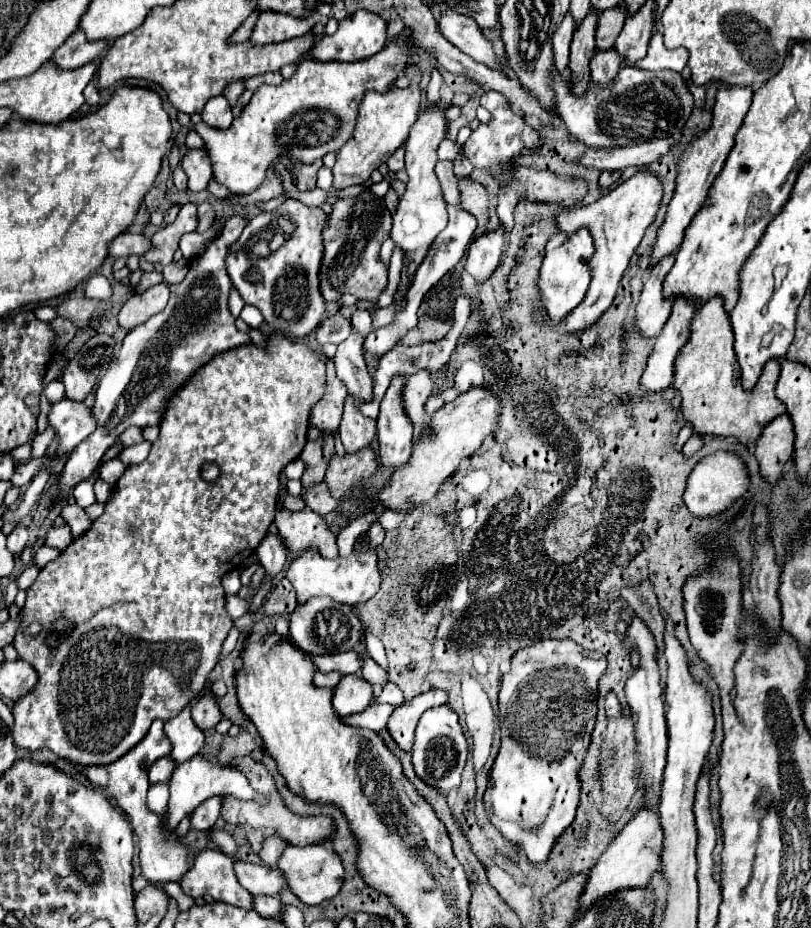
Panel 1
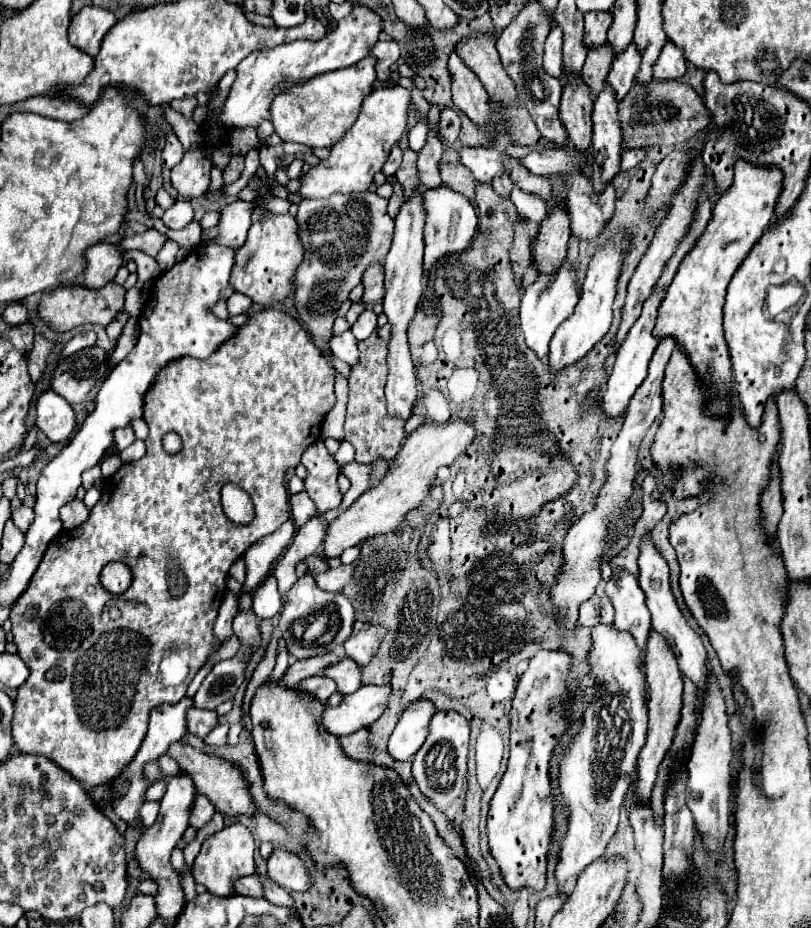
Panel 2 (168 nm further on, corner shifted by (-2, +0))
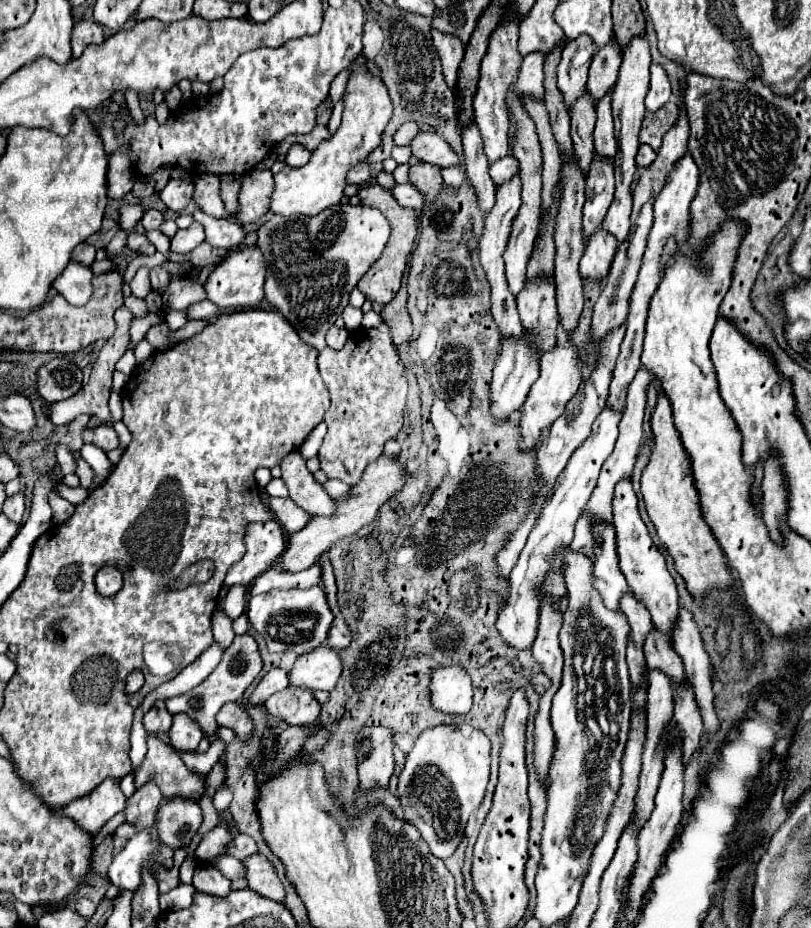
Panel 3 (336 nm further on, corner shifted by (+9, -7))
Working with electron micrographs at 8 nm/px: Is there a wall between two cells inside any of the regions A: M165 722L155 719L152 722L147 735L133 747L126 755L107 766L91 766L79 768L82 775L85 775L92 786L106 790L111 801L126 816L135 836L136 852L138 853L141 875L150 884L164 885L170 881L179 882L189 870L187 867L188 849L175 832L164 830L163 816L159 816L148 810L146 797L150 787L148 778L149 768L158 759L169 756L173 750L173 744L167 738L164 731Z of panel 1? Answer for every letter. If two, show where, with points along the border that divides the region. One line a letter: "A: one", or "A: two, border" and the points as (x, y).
A: one

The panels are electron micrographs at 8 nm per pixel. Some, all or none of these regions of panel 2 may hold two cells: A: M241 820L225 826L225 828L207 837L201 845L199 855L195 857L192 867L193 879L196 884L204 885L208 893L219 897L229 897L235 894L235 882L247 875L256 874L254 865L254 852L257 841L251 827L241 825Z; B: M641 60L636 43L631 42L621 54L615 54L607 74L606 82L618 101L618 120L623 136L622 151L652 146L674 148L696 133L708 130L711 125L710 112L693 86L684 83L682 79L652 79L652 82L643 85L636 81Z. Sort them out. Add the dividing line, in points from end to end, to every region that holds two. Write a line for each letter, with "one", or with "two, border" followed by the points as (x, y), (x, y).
A: one
B: two, border (635, 81), (628, 91), (620, 102)

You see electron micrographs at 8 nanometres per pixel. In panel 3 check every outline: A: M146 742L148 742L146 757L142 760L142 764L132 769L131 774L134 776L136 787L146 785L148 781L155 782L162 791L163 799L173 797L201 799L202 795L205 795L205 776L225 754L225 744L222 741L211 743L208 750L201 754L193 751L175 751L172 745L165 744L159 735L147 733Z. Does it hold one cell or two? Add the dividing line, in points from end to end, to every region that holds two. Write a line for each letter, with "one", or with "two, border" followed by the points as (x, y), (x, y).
A: two, border (177, 751), (178, 757), (191, 772), (204, 777)

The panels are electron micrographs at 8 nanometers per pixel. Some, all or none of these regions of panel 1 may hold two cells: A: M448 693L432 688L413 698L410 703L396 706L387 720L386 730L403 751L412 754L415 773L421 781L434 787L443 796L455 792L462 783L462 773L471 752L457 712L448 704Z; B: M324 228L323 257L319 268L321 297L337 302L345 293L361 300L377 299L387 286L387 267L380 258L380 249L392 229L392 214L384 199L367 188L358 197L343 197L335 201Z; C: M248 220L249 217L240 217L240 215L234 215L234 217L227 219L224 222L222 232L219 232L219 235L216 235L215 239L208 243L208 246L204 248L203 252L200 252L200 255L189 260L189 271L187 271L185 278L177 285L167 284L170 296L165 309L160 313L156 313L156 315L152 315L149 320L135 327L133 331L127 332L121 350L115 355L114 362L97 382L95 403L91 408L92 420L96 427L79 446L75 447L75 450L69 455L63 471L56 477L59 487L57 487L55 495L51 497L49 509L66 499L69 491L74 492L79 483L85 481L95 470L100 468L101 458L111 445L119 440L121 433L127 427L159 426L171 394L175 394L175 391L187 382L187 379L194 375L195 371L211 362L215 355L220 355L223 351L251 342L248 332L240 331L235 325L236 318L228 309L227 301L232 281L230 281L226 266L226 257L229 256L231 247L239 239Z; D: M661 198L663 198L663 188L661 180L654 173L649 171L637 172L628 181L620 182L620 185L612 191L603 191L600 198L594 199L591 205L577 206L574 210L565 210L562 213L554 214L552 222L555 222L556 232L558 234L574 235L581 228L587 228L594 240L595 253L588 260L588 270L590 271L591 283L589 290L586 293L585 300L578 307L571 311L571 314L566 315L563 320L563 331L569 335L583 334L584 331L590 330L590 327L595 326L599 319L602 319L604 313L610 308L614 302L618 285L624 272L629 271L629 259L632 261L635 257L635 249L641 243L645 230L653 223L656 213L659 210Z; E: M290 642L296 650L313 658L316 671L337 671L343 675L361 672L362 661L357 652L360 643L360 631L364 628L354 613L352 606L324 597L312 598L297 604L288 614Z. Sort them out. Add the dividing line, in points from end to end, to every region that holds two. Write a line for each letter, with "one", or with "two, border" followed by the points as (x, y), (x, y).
A: two, border (446, 704), (438, 704), (428, 708), (420, 716), (414, 731), (414, 741), (410, 752)
B: one
C: one
D: one
E: two, border (356, 650), (352, 649), (335, 654), (321, 654), (313, 658)

